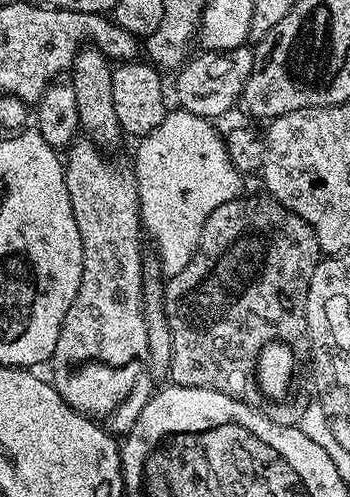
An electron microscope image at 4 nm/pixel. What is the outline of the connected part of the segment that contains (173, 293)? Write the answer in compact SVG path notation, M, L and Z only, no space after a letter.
M241 195L230 199L230 203L222 203L222 207L216 207L210 213L210 219L206 219L206 223L202 227L200 242L196 245L196 250L190 259L190 263L186 263L186 267L182 267L182 271L171 274L167 278L168 285L166 281L162 289L162 300L164 302L164 313L168 316L168 326L172 332L172 342L174 343L170 381L171 384L181 385L182 387L198 387L199 389L218 391L222 395L230 395L230 399L238 399L250 406L251 409L262 410L266 415L266 419L270 419L274 423L299 426L304 405L300 403L297 405L288 405L289 403L266 404L264 392L260 390L260 384L256 382L256 360L262 351L262 347L268 344L269 341L288 343L293 340L291 337L307 338L306 295L310 287L310 275L314 275L314 267L322 259L322 254L318 239L314 235L310 223L306 223L306 219L294 215L294 211L290 211L285 205L275 201L272 196L263 196L247 197L247 195Z

